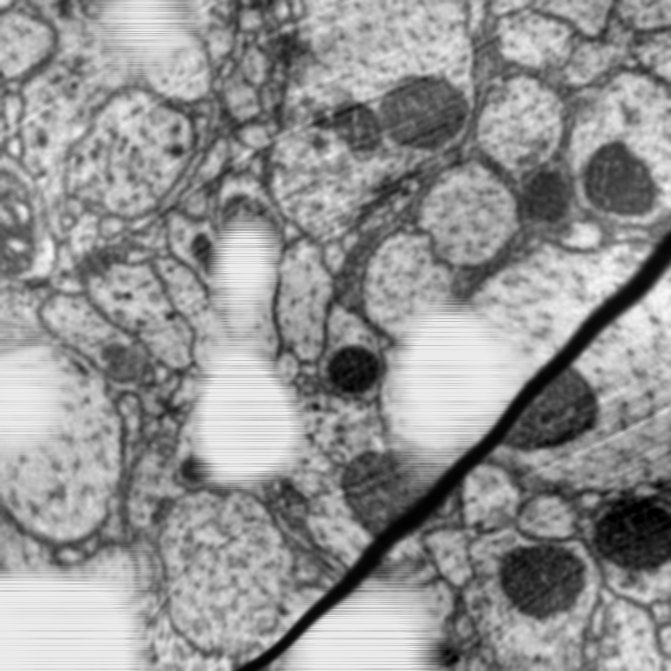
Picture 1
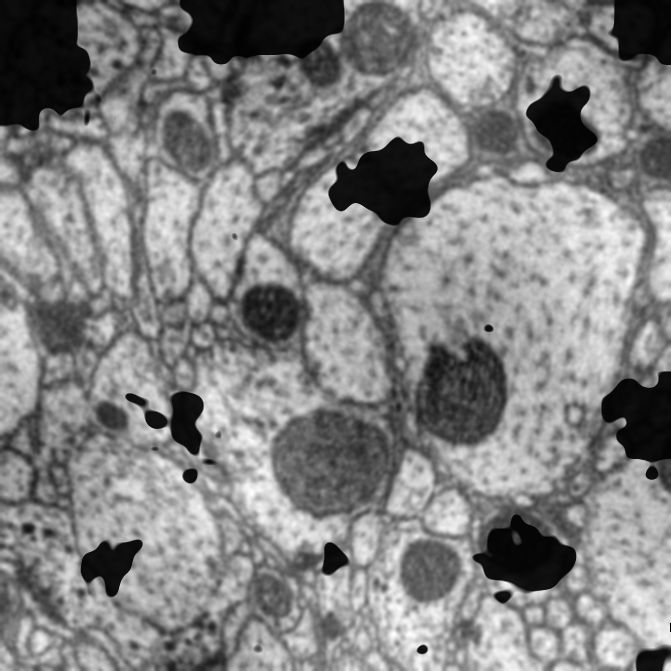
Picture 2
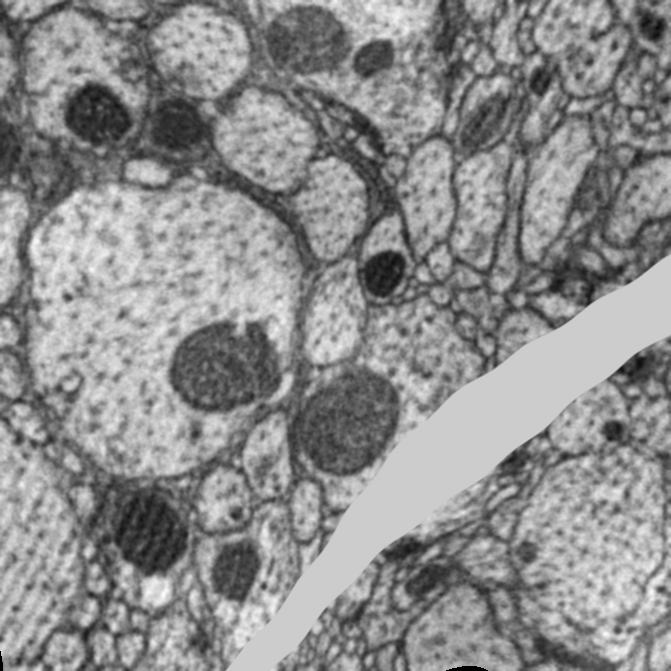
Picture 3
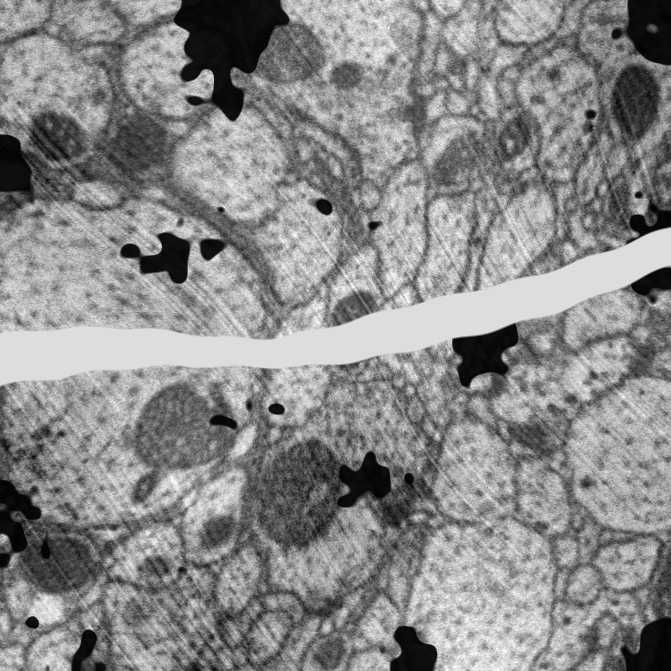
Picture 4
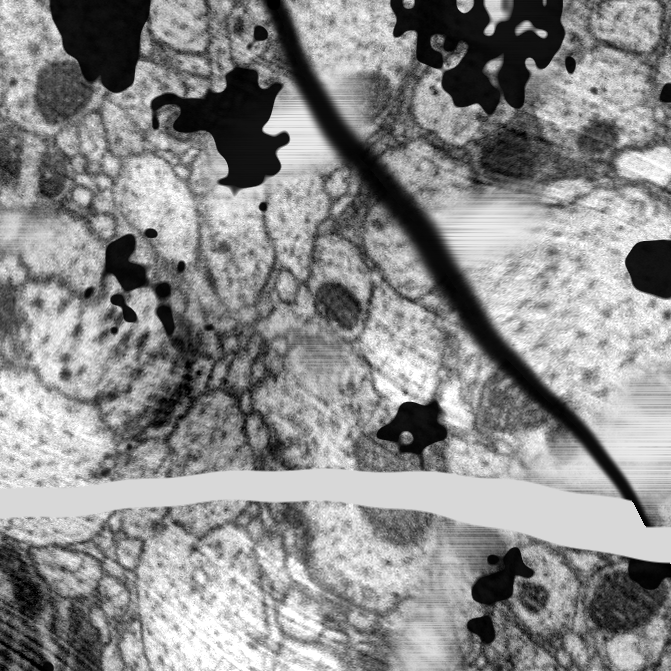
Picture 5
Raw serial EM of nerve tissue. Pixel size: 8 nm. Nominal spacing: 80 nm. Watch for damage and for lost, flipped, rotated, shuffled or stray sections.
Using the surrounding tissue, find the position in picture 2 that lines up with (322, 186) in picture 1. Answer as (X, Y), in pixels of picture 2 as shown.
(275, 122)

